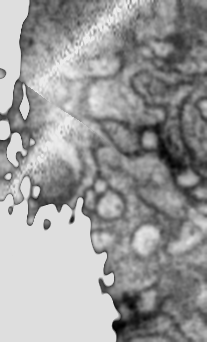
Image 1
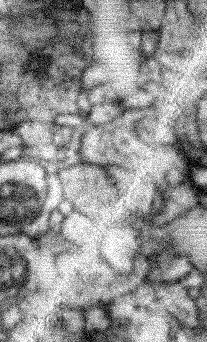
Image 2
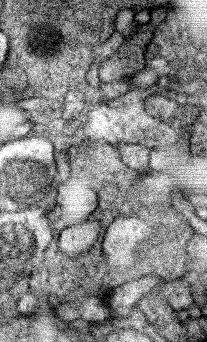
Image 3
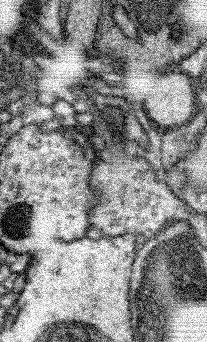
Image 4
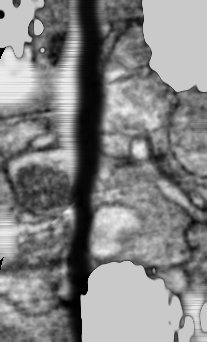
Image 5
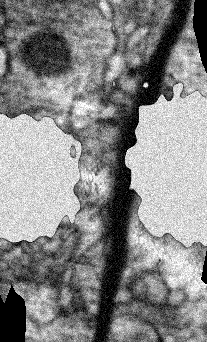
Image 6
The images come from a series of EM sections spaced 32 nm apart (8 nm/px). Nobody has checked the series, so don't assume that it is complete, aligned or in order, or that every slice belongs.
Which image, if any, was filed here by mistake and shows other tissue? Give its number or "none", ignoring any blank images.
4

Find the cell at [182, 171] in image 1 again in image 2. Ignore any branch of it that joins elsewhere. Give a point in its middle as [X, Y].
[203, 176]

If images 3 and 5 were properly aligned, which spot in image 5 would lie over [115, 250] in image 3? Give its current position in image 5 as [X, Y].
[97, 239]

